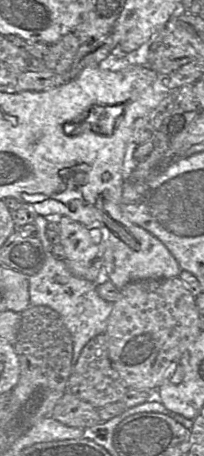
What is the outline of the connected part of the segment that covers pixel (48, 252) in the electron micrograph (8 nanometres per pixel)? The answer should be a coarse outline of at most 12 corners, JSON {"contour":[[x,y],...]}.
{"contour":[[49,222],[34,225],[45,261],[29,278],[30,306],[60,314],[83,347],[104,333],[113,303],[57,260]]}

